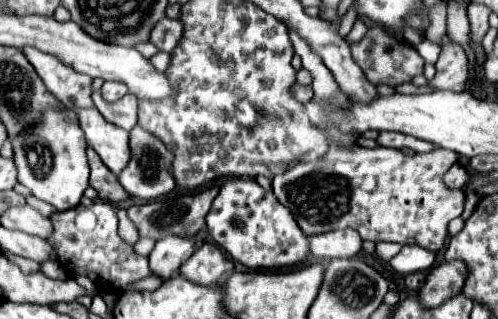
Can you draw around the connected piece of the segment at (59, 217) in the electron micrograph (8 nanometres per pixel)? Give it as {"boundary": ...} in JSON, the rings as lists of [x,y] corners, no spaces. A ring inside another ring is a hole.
{"boundary":[[[97,200],[93,206],[77,206],[73,210],[65,210],[65,212],[55,212],[51,216],[51,224],[53,224],[53,234],[47,238],[47,242],[53,246],[57,260],[65,266],[65,270],[75,272],[75,274],[83,274],[89,276],[95,286],[99,290],[109,290],[113,288],[113,292],[123,292],[127,286],[151,276],[151,268],[149,268],[149,258],[141,256],[135,252],[135,248],[131,244],[127,244],[117,230],[117,212],[109,202]]]}

